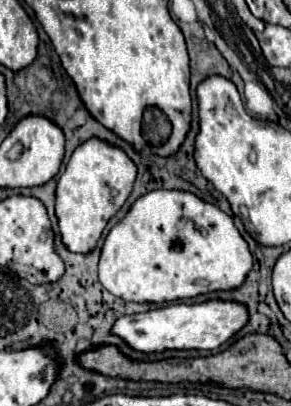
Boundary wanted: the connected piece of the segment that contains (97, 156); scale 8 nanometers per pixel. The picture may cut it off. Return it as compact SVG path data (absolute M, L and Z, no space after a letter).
M93 136L75 148L65 172L57 182L57 202L55 202L55 214L59 218L61 238L71 252L85 254L95 248L109 218L129 198L135 176L137 176L135 162L121 148L101 138Z

